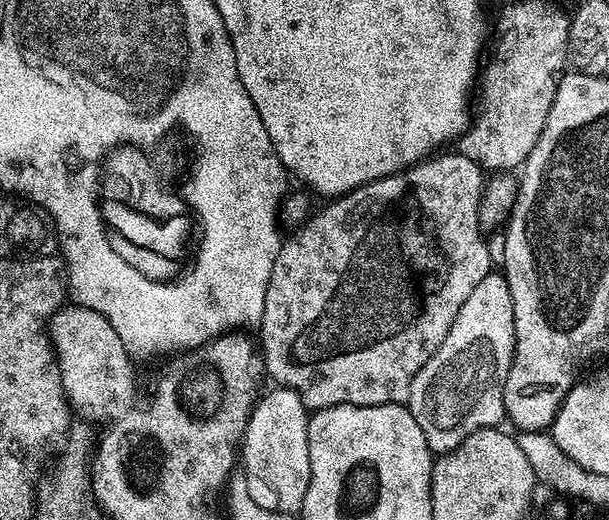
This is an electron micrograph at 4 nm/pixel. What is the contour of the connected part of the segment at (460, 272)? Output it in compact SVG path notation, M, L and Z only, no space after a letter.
M446 153L427 157L421 163L407 167L404 171L365 183L363 187L357 187L347 195L337 196L333 201L327 202L330 204L323 211L315 210L306 222L295 230L298 232L291 239L287 238L279 249L264 297L264 313L260 324L260 332L262 331L260 354L263 358L265 374L269 378L271 375L277 386L295 391L302 398L307 409L335 407L345 403L357 407L375 407L381 403L405 404L409 400L416 373L420 373L420 369L428 365L432 353L436 353L444 337L448 337L448 329L452 329L452 321L456 321L456 313L460 313L460 305L468 301L472 289L476 289L476 285L480 285L484 277L492 274L490 247L482 236L484 228L478 219L478 210L482 204L484 172L468 157L457 153L442 154Z

